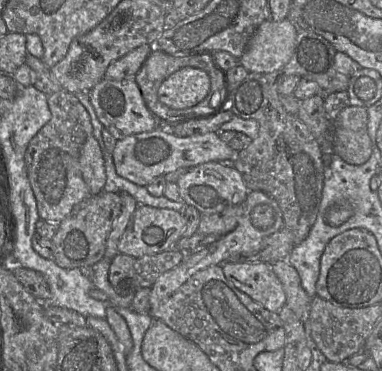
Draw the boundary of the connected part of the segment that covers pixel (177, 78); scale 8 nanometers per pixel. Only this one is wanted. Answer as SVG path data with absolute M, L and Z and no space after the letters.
M184 67L161 84L158 98L171 109L187 109L202 102L210 90L210 75L202 67Z

